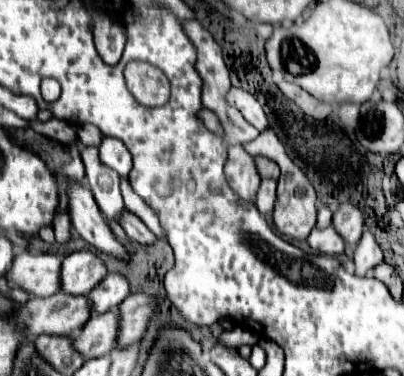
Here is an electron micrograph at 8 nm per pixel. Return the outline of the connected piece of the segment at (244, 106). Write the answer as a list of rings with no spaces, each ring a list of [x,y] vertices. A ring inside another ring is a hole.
[[[232,87],[230,93],[228,93],[228,101],[230,101],[230,103],[244,115],[244,119],[250,121],[258,131],[268,129],[266,113],[264,113],[262,105],[256,101],[254,95],[250,95],[248,91],[242,91],[242,89]]]

